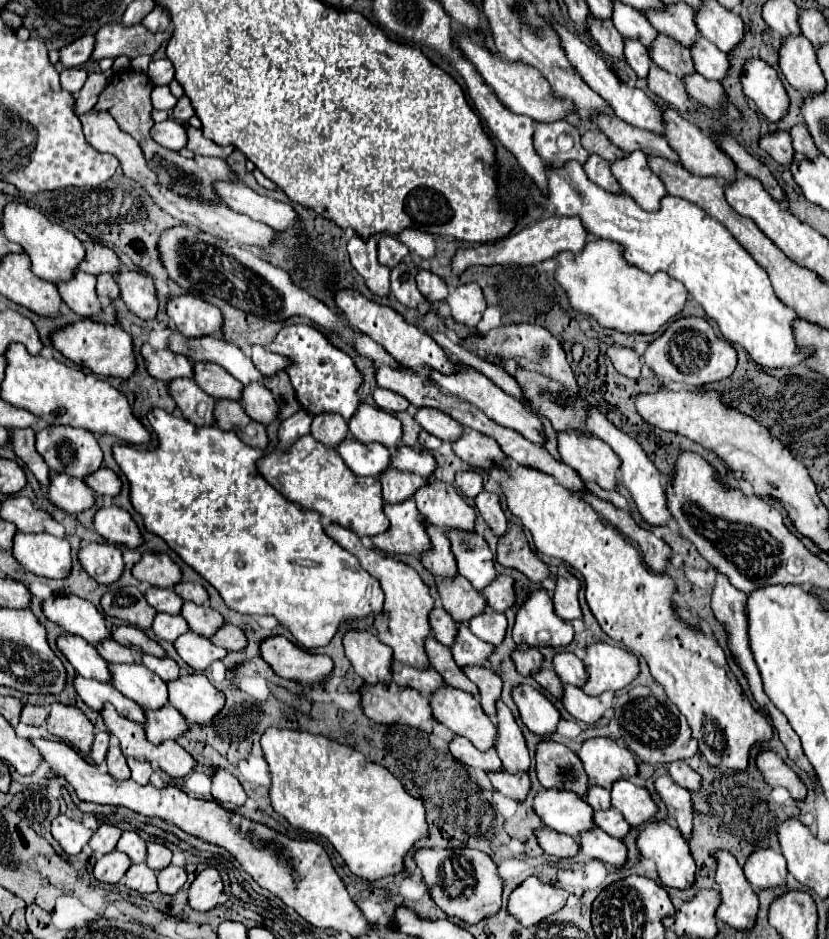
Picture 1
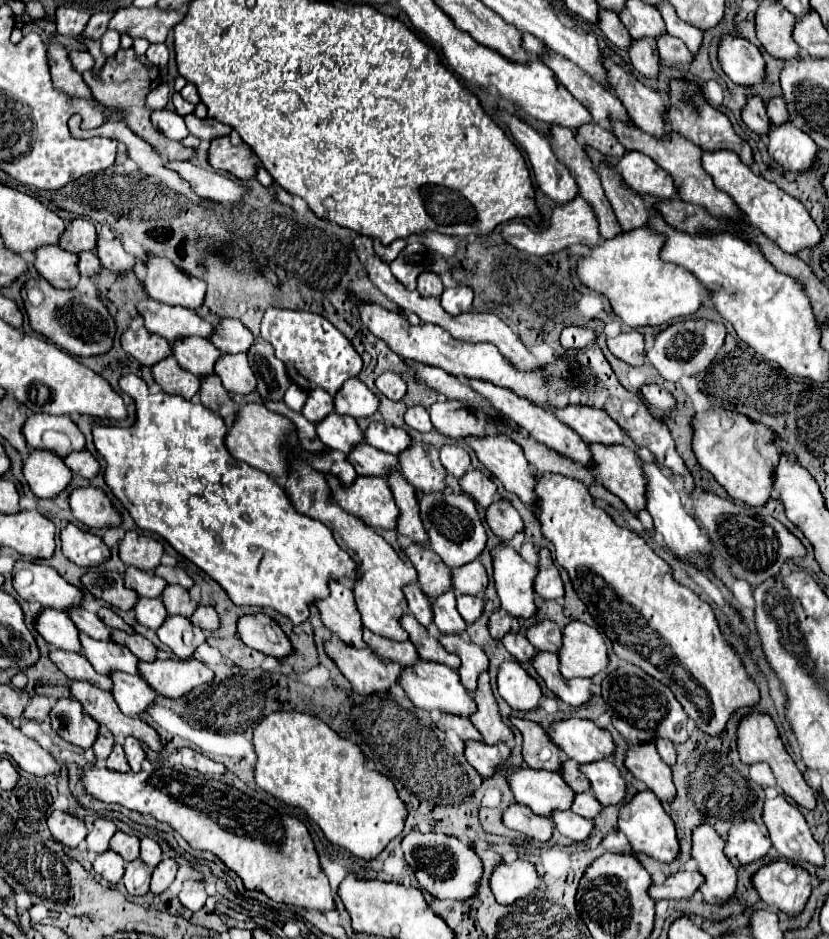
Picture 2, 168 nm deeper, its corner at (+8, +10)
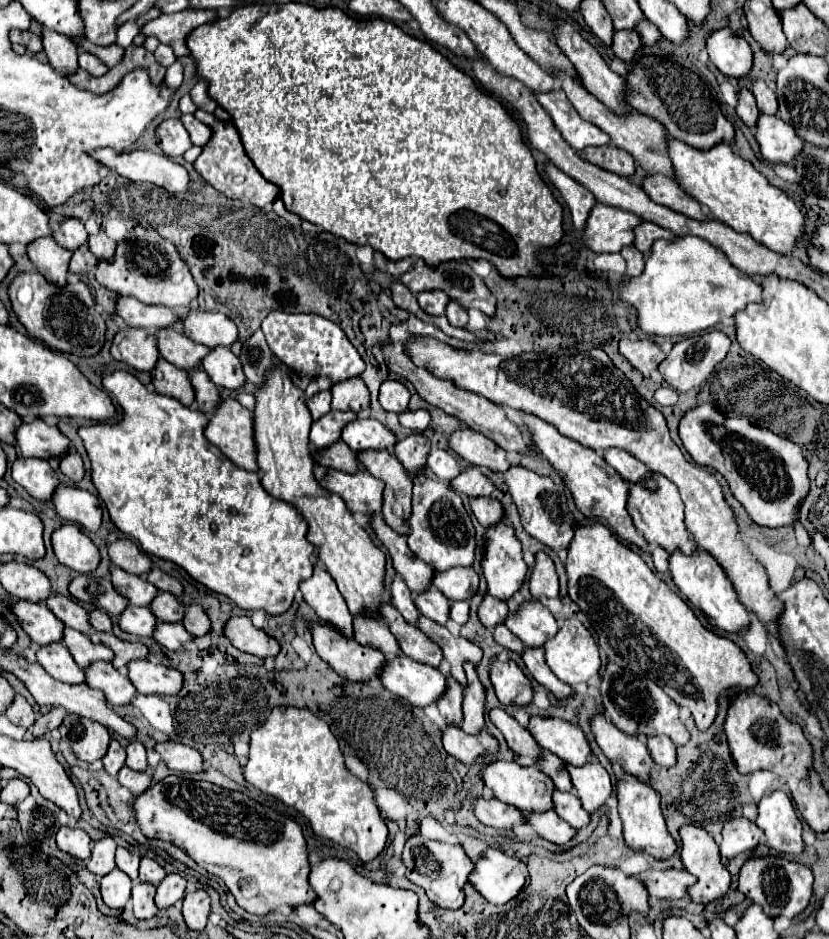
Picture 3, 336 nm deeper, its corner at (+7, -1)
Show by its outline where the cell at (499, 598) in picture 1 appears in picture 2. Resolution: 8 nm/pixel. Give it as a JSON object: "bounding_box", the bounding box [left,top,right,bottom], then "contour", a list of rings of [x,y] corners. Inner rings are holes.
{"bounding_box":[452,560,488,594],"contour":[[[480,560],[452,570],[452,588],[460,594],[482,594],[488,586],[488,576]]]}

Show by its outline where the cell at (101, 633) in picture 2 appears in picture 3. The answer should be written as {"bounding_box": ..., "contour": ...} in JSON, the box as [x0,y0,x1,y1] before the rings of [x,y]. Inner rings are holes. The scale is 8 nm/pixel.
{"bounding_box":[47,595,93,635],"contour":[[[53,595],[53,599],[49,599],[47,607],[71,629],[81,631],[83,635],[91,635],[93,627],[89,623],[89,615],[83,607],[79,607],[73,599],[63,597],[63,595]]]}

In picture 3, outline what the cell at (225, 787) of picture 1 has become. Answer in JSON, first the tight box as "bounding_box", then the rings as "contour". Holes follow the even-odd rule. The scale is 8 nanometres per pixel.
{"bounding_box":[155,741,203,773],"contour":[[[167,741],[167,743],[157,743],[155,751],[161,755],[161,759],[171,771],[181,771],[181,773],[201,773],[203,771],[203,757],[199,755],[199,751],[187,745]]]}

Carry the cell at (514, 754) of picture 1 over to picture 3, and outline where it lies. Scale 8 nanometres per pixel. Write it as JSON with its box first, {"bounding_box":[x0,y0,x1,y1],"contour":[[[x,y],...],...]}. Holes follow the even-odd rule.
{"bounding_box":[461,663,485,735],"contour":[[[465,663],[465,673],[467,673],[467,689],[465,689],[465,697],[463,697],[463,725],[461,729],[469,735],[479,735],[485,729],[485,687],[477,677],[477,671],[471,663]]]}

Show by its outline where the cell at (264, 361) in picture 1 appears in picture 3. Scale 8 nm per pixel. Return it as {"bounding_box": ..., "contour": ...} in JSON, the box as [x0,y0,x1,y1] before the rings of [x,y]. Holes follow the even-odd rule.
{"bounding_box":[183,309,237,349],"contour":[[[189,309],[183,317],[183,329],[189,339],[201,343],[209,349],[231,347],[237,341],[237,327],[227,315],[207,313],[199,309]]]}

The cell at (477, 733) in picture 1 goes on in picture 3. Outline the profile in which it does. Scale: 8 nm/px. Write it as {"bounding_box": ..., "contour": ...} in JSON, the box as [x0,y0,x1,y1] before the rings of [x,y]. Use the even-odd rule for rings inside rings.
{"bounding_box":[381,655,447,707],"contour":[[[399,655],[385,665],[381,671],[381,683],[413,707],[437,703],[447,691],[447,677],[439,669],[421,665],[407,655]]]}

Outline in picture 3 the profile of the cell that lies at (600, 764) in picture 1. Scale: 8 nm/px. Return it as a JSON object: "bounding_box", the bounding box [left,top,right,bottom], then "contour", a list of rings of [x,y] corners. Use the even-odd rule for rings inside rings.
{"bounding_box":[529,717,591,767],"contour":[[[531,717],[529,731],[543,749],[551,751],[567,765],[583,767],[591,757],[591,747],[583,729],[563,719]]]}

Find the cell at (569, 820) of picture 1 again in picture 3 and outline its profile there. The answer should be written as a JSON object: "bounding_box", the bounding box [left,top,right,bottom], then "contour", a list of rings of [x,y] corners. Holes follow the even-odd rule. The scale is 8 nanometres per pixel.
{"bounding_box":[481,761,555,813],"contour":[[[495,761],[489,763],[481,769],[481,779],[487,787],[495,791],[495,797],[507,805],[513,805],[521,809],[523,813],[545,813],[553,809],[553,791],[555,785],[549,777],[543,775],[543,771],[533,765],[533,767],[523,767],[515,761]]]}

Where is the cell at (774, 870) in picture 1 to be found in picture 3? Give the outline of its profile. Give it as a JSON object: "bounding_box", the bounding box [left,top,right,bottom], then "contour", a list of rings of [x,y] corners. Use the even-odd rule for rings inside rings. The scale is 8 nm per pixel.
{"bounding_box":[721,817,763,859],"contour":[[[733,817],[723,827],[723,841],[721,841],[721,857],[733,859],[745,851],[757,849],[763,839],[763,831],[745,817]]]}

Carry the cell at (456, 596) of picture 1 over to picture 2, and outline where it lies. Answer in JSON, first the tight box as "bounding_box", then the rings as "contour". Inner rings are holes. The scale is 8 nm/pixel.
{"bounding_box":[404,542,452,598],"contour":[[[410,542],[406,544],[404,554],[414,564],[418,572],[418,586],[428,598],[436,598],[452,588],[452,570],[428,546]]]}

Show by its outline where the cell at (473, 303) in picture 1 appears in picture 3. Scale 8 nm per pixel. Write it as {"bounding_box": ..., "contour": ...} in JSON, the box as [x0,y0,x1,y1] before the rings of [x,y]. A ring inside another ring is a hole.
{"bounding_box":[445,299,469,327],"contour":[[[455,299],[449,301],[445,315],[447,315],[447,319],[449,319],[449,323],[451,323],[453,327],[465,327],[467,321],[469,321],[469,317],[467,317],[467,309],[461,307]]]}

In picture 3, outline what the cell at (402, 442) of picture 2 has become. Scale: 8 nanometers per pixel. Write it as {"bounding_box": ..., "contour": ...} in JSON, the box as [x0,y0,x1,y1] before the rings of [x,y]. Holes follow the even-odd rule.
{"bounding_box":[341,417,397,451],"contour":[[[367,417],[367,419],[355,419],[353,423],[349,423],[349,427],[345,427],[345,433],[341,435],[341,439],[345,443],[349,443],[349,447],[353,447],[353,451],[385,451],[389,447],[393,447],[397,443],[397,437],[383,427],[379,421]]]}

